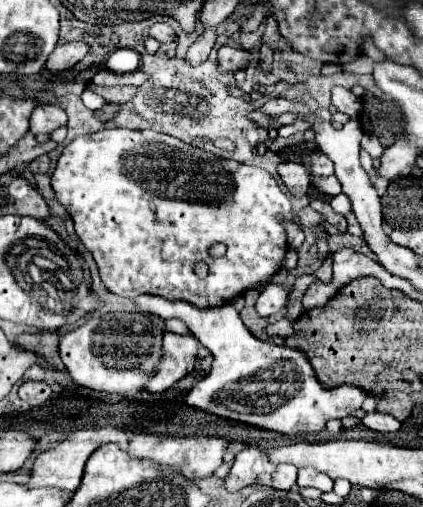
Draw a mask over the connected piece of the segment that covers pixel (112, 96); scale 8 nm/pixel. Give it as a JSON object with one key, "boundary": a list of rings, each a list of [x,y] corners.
{"boundary":[[[88,84],[88,90],[100,94],[106,102],[114,102],[114,104],[124,104],[124,102],[128,102],[136,94],[136,86],[110,86],[110,88],[102,88],[102,86],[96,86],[96,84]]]}

